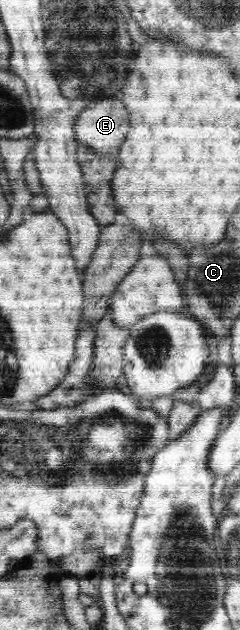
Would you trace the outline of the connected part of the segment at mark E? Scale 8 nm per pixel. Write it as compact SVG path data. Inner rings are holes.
M100 97L92 100L80 113L73 128L75 138L79 144L89 146L96 154L117 158L122 141L126 139L126 133L130 128L130 117L122 98Z

